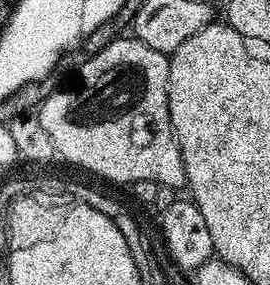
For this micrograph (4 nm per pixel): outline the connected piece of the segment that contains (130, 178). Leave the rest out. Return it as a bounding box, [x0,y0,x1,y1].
[39,37,185,188]

